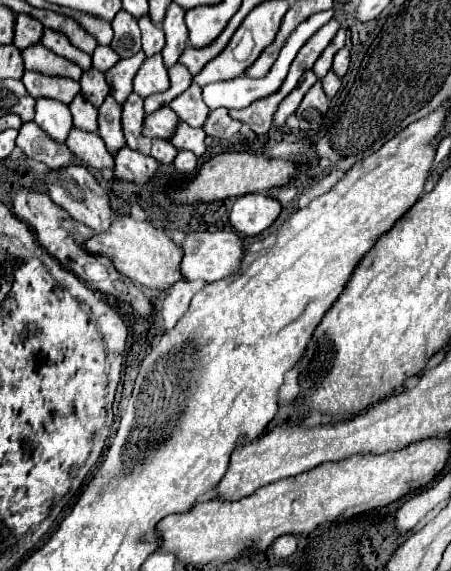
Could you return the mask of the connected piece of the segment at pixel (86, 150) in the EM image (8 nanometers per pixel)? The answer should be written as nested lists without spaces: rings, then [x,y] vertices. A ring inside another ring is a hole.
[[[70,129],[66,145],[74,153],[76,161],[82,161],[84,165],[90,165],[94,169],[112,169],[112,153],[106,149],[102,137],[94,131],[82,131],[82,129]]]

